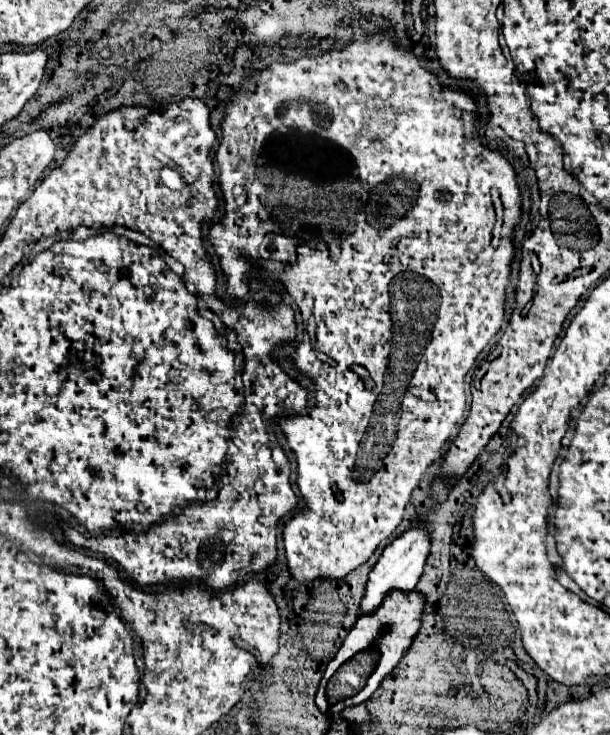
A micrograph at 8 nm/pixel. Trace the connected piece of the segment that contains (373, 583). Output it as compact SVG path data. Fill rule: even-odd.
M414 528L414 530L406 530L402 536L398 536L390 546L386 546L386 550L382 552L378 564L372 568L370 576L368 576L368 584L366 584L366 592L364 598L360 602L358 614L374 614L376 608L380 608L380 604L384 602L384 598L388 596L388 592L392 590L400 590L400 592L412 592L418 584L418 578L422 574L424 562L428 558L428 550L430 550L430 538L426 530Z

